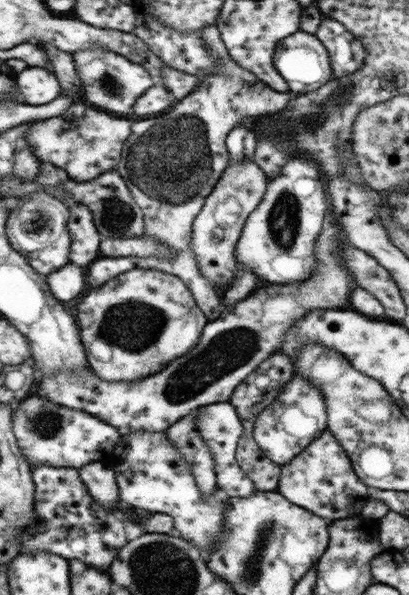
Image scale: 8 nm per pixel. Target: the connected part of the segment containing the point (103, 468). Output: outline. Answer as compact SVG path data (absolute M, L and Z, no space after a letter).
M99 460L91 463L87 463L87 465L83 465L79 467L78 473L83 481L83 484L88 488L89 494L95 498L95 500L101 505L104 506L106 509L111 509L111 508L117 508L117 506L121 506L122 501L120 500L119 496L119 491L118 491L118 484L116 481L116 476L115 472L111 466L111 462L115 460L110 460L110 461L104 461L104 460Z

